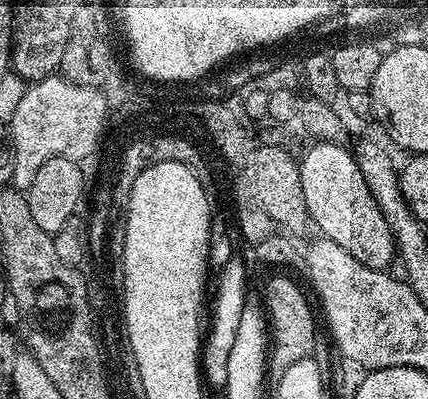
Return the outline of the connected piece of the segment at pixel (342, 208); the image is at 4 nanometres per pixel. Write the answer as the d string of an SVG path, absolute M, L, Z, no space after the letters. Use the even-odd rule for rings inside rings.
M319 141L311 142L310 145L306 156L301 157L298 164L309 222L315 223L325 238L348 249L348 253L352 253L360 265L368 265L368 269L373 271L387 270L391 266L389 263L396 259L392 229L388 227L360 173L353 150L349 146Z

